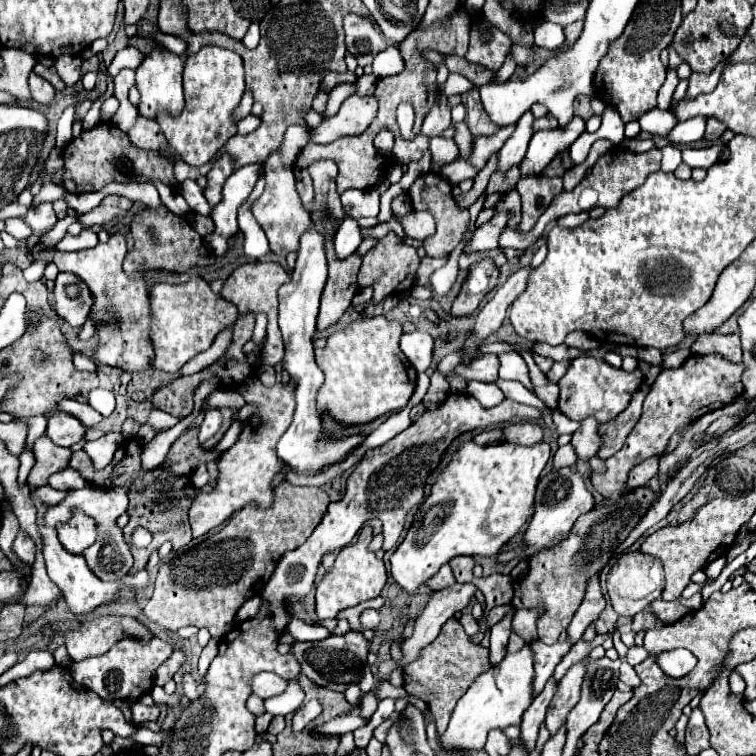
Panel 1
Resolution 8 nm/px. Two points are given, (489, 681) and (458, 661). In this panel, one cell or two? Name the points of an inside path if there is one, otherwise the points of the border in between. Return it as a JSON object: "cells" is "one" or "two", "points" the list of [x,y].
{"cells":"two","points":[[439,737],[444,734],[445,729],[448,727],[454,708],[460,701],[460,698],[474,684],[476,678],[479,678],[492,666]]}

